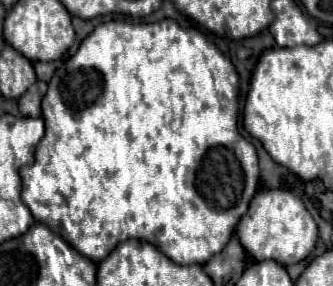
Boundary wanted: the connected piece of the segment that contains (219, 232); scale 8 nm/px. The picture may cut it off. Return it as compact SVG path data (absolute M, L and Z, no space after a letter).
M109 20L99 24L81 42L77 54L67 60L65 72L55 72L55 76L49 82L49 90L43 96L45 136L37 144L35 162L19 170L23 180L23 202L29 206L37 222L49 226L67 244L71 244L81 256L93 260L95 264L107 258L107 254L111 254L111 250L117 244L135 238L135 240L145 240L157 246L175 264L203 266L211 256L219 254L225 248L225 244L233 236L237 222L247 212L247 206L259 188L257 152L253 144L239 134L239 104L235 102L237 88L239 88L239 76L231 60L203 32L195 28L181 28L175 20L161 20L155 24L133 24L127 20Z

